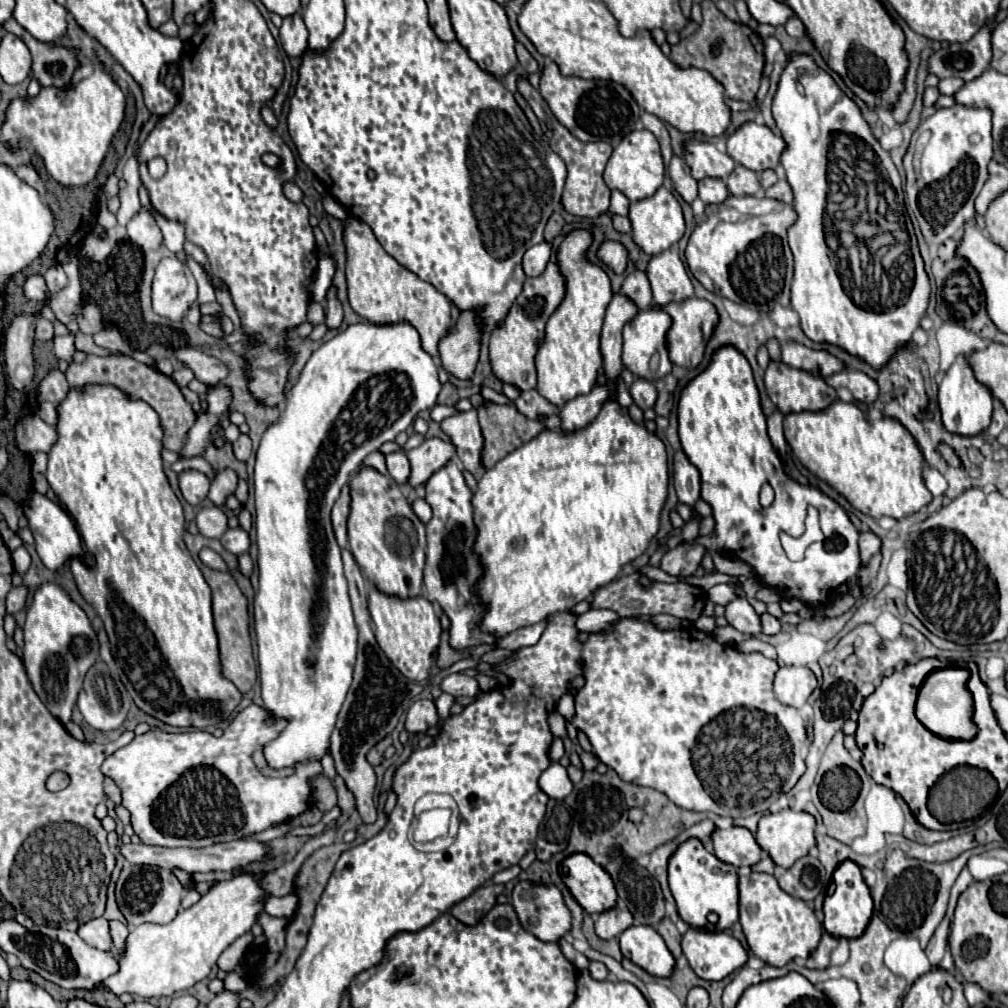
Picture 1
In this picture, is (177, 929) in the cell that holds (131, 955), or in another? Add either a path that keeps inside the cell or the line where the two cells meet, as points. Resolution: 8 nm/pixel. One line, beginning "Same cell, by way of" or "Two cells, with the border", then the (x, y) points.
Same cell, by way of (156, 945)

